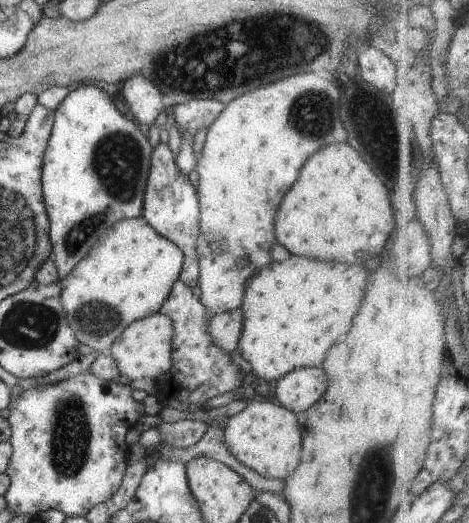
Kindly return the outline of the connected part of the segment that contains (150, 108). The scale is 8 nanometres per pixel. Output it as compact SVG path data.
M133 76L124 82L123 98L129 104L131 114L137 118L137 122L152 125L161 111L166 109L161 101L161 90L143 76Z

